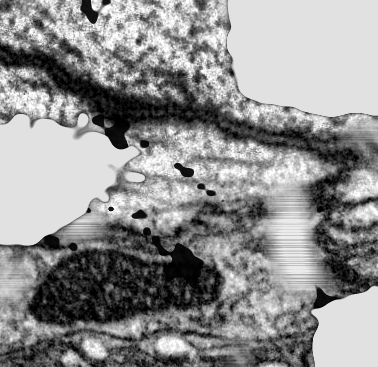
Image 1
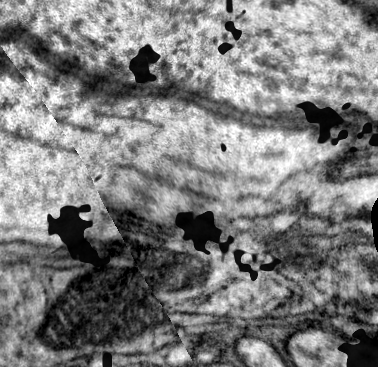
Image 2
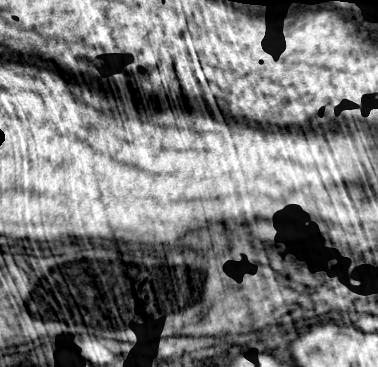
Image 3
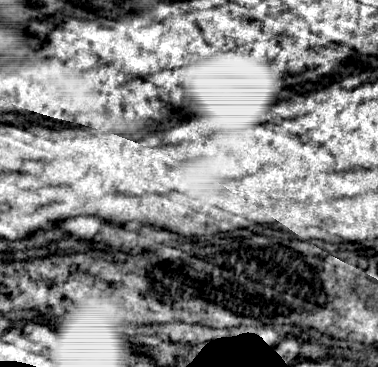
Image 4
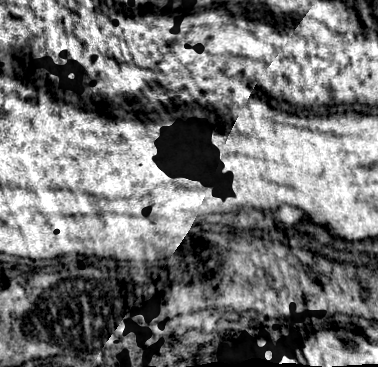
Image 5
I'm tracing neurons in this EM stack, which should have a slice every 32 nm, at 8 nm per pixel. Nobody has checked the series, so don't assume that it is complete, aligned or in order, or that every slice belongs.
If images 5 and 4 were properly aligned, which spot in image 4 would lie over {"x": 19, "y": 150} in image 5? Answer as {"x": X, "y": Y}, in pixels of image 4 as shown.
{"x": 355, "y": 133}

